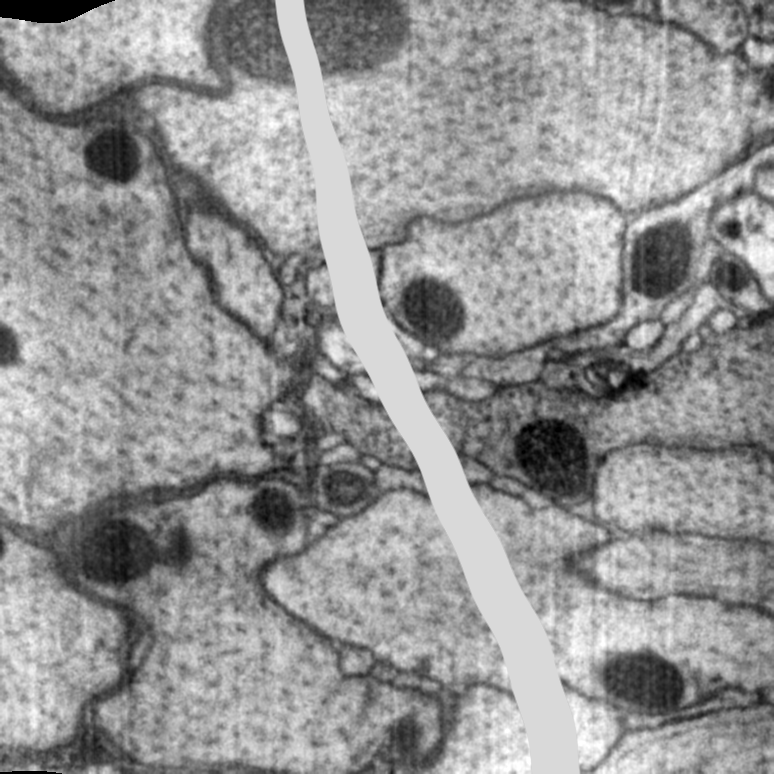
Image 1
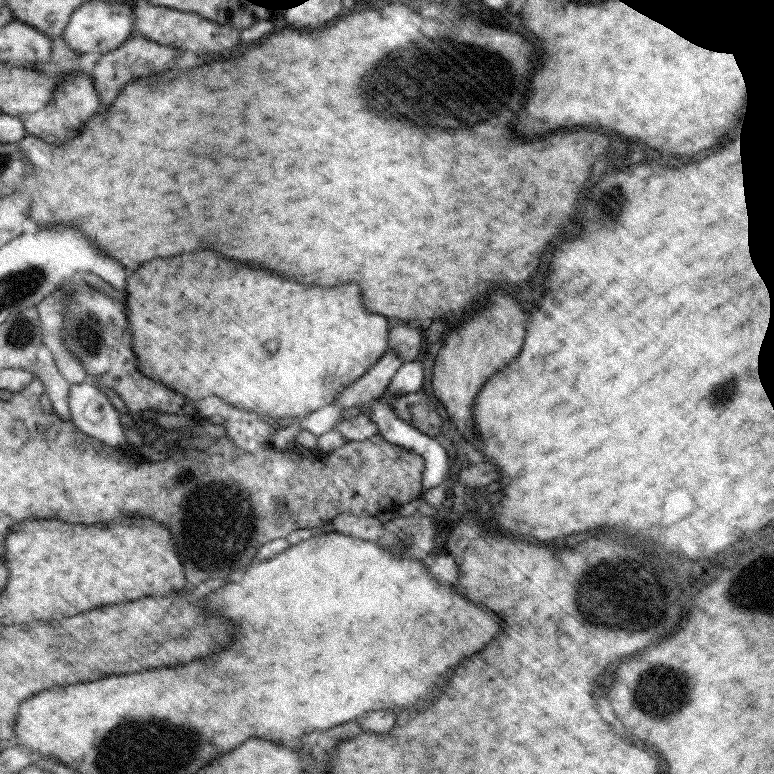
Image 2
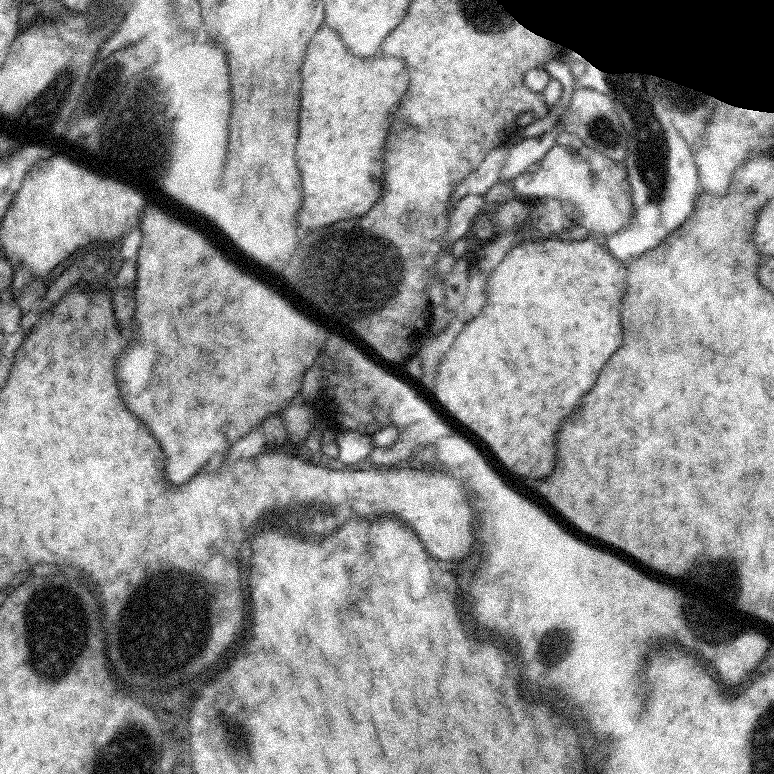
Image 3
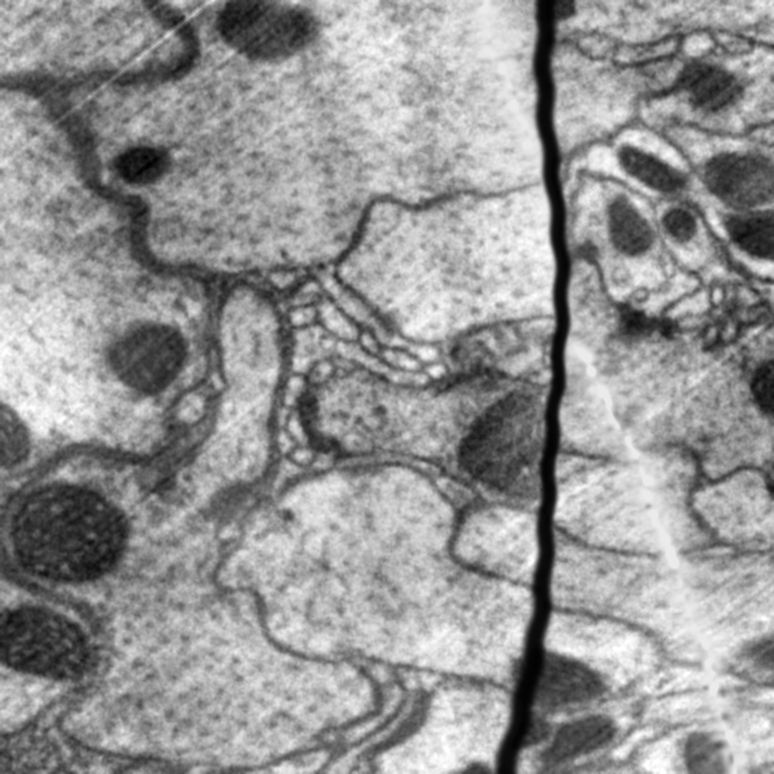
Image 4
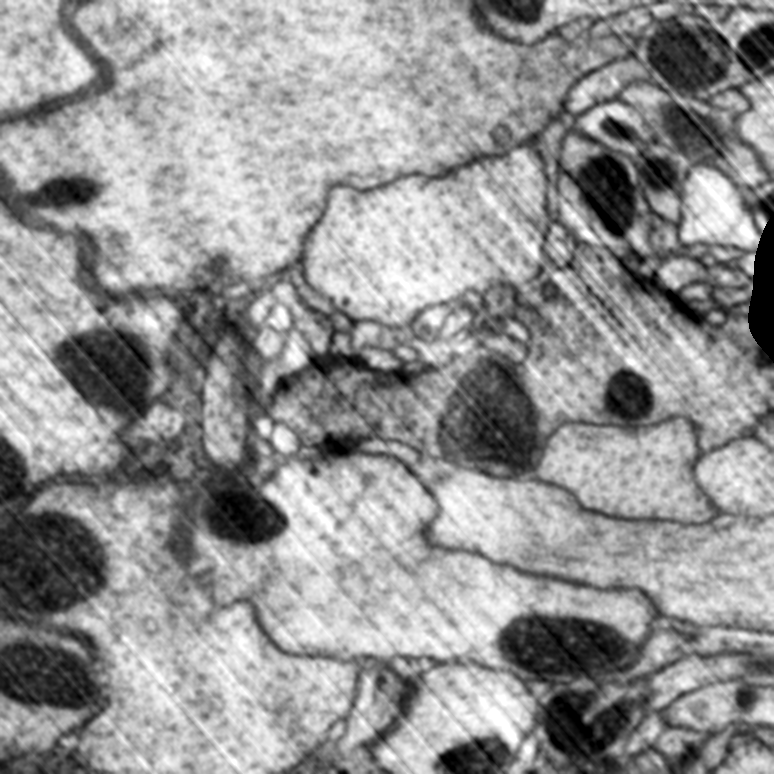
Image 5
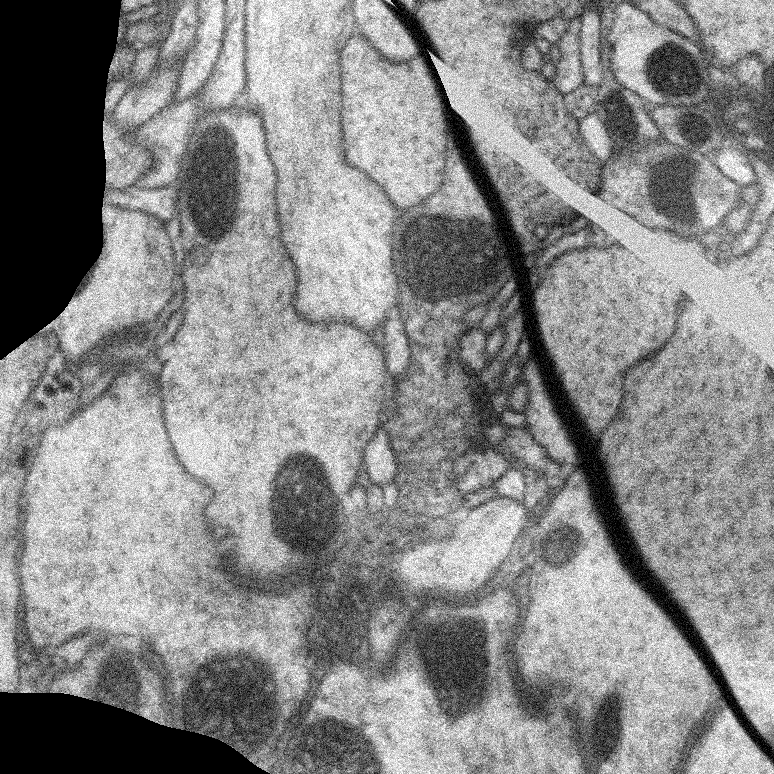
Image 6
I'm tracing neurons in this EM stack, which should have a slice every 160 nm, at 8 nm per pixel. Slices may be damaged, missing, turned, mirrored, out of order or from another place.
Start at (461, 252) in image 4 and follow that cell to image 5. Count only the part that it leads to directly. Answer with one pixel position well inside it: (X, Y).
(385, 255)

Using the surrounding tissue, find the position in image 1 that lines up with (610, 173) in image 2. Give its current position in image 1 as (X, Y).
(106, 121)

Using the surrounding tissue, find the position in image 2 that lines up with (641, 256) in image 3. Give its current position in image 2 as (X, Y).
(132, 245)

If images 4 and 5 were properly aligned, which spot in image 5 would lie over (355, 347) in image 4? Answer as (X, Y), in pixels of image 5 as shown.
(340, 344)

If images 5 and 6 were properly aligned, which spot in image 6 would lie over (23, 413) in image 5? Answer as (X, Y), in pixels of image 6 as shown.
(386, 712)

